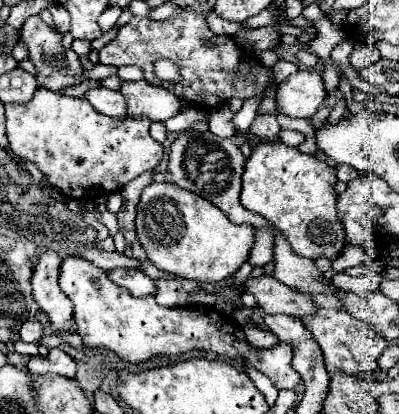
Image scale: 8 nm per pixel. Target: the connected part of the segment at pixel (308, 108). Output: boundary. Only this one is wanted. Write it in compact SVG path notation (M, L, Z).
M300 68L278 84L278 108L294 118L310 118L326 98L320 74Z

